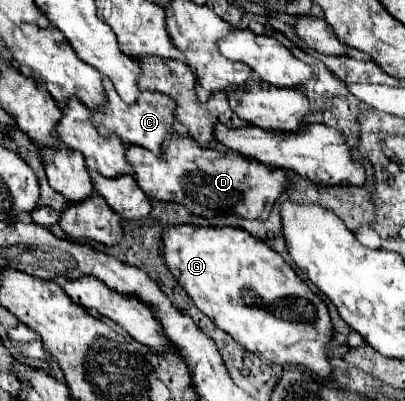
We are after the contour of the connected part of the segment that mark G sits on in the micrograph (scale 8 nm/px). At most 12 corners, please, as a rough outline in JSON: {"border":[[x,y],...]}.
{"border":[[176,226],[196,308],[270,364],[332,376],[328,308],[240,228]]}

